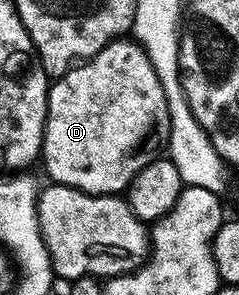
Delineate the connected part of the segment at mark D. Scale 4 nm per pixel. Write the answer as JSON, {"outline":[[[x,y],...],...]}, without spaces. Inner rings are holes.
{"outline":[[[131,38],[112,40],[104,48],[92,56],[90,60],[76,63],[64,76],[58,77],[47,90],[47,121],[43,127],[43,150],[41,153],[41,165],[51,175],[50,179],[57,184],[64,184],[70,188],[76,188],[82,192],[90,192],[92,196],[110,196],[112,194],[126,193],[127,187],[133,182],[133,178],[145,166],[149,166],[164,151],[169,134],[169,106],[165,106],[165,90],[161,90],[161,82],[157,78],[157,72],[149,62],[142,47]]]}

